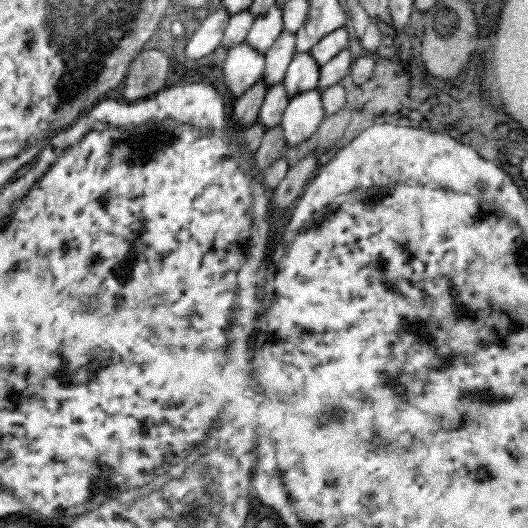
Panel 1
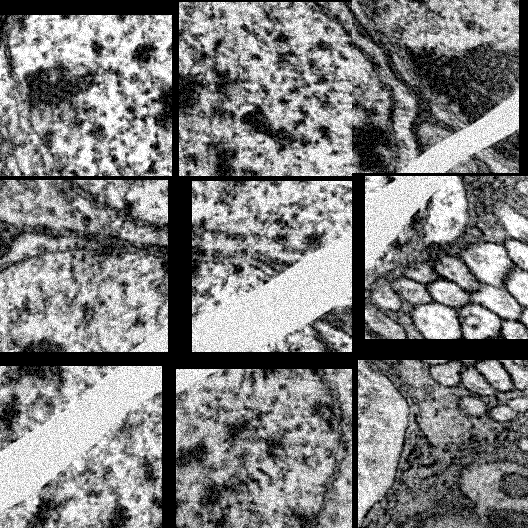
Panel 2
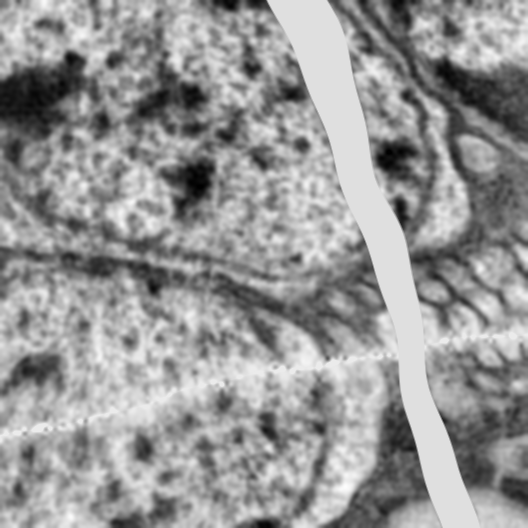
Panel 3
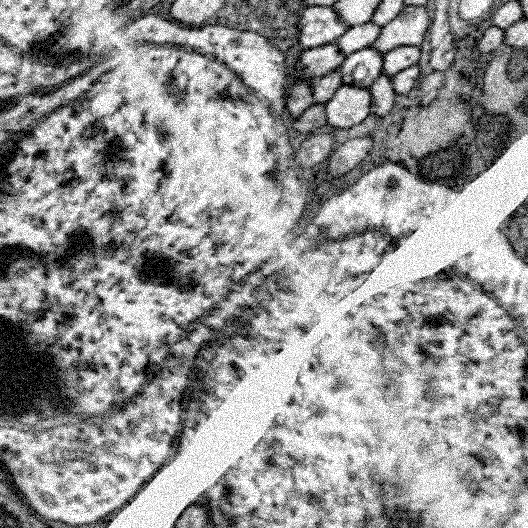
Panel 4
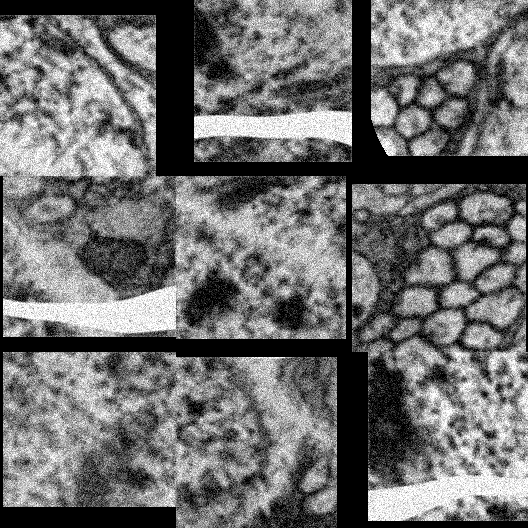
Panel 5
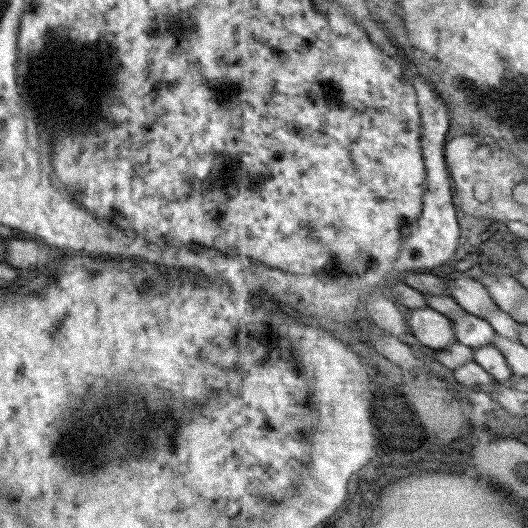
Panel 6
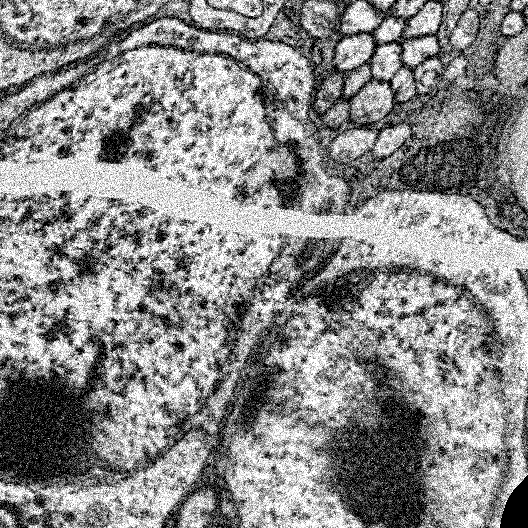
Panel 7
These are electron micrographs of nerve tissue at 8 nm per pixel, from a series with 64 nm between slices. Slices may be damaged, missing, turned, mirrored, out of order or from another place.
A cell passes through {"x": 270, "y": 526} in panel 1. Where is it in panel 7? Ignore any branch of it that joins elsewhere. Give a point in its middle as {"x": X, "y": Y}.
{"x": 197, "y": 511}

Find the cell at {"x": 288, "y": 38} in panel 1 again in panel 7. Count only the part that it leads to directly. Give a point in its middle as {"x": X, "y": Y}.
{"x": 392, "y": 29}

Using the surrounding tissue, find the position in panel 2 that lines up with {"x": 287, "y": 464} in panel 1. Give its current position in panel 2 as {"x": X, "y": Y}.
{"x": 47, "y": 261}

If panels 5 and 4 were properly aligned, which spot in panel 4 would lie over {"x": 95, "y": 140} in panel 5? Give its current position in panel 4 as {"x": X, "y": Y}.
{"x": 217, "y": 118}

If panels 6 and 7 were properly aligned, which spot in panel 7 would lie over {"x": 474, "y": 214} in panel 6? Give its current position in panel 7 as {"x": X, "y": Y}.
{"x": 270, "y": 24}

